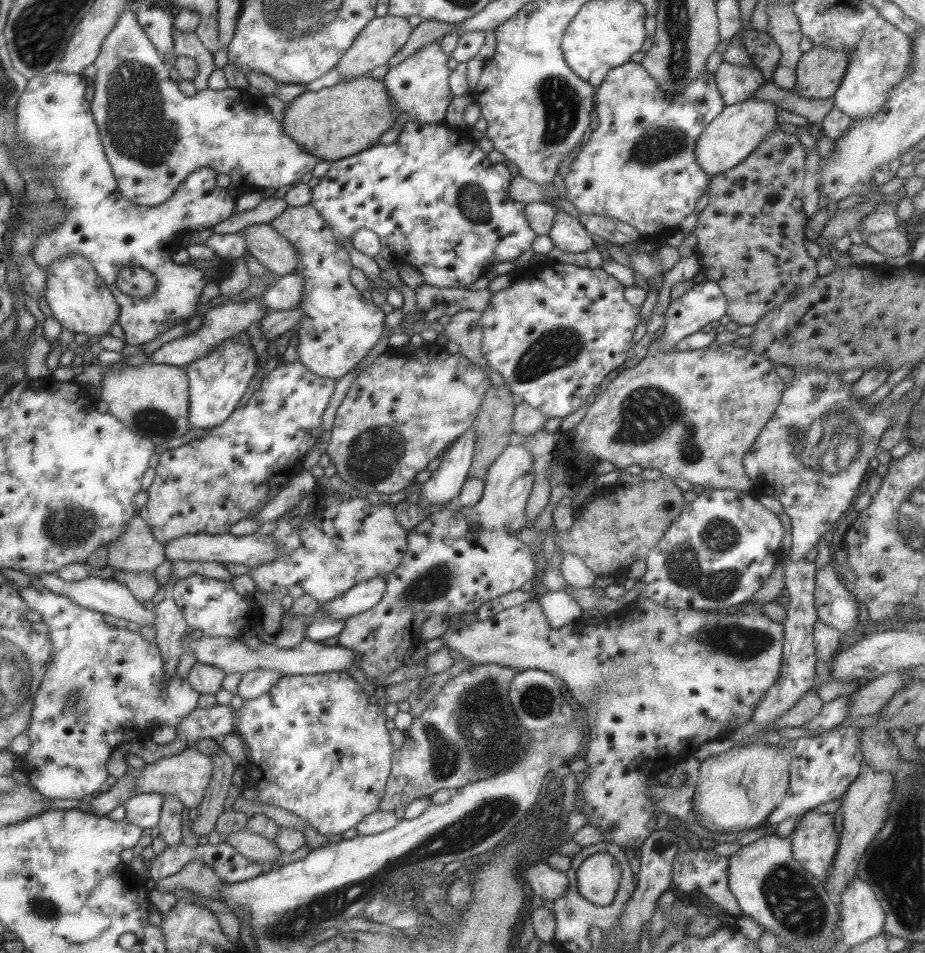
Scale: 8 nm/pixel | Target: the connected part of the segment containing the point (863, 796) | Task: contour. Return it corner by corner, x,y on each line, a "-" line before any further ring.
871,765
861,766
859,774
849,784
839,800
834,804
839,806
842,818
842,830
839,834
838,848
835,850
831,870
827,874
827,880
821,882
823,887
833,895
841,895
848,881
856,876
857,865
867,846
873,837
879,832
879,826
883,826
883,820
887,820
887,804
891,802
895,777
893,774
883,771
875,771

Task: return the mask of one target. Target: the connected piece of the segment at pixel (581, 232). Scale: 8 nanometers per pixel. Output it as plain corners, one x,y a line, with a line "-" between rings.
556,197
543,198
543,202
553,205
554,212
556,212
553,225
546,236
549,236
558,252
573,255
587,250
601,251
603,246
594,243
593,236
583,229
578,220
561,210
555,202

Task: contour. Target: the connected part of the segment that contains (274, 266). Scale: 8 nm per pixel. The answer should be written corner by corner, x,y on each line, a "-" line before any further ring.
269,223
252,225
241,232
245,237
246,252
257,258
269,272
283,275
295,268
299,253

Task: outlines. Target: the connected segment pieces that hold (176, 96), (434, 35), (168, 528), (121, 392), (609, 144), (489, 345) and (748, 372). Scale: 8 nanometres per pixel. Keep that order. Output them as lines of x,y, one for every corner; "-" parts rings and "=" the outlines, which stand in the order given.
128,2
130,5
125,5
125,9
119,13
119,17
115,20
115,25
101,43
99,54
94,60
95,74
93,82
95,85
93,99
90,103
91,113
93,116
94,124
96,125
99,141
104,149
104,154
108,164
111,166
111,172
117,182
117,188
119,192
138,206
157,206
165,202
173,194
175,188
183,182
183,179
191,172
199,168
211,168
217,174
224,174
229,177
230,183
237,186
240,192
263,190
267,188
281,188
281,186
287,186
287,184
297,183
297,180
307,174
313,169
320,159
317,156
309,155
309,152
304,152
304,149
299,147
290,137
285,134
280,126
280,123
275,120
275,116
271,114
268,107
264,102
264,96
251,96
245,89
235,89
227,87
225,90
211,90
205,88
203,91
197,91
194,96
185,97
179,92
177,81
171,80
168,76
169,67
163,59
157,54
157,50
147,35
143,32
143,29
139,27
139,23
135,21
134,3
=
423,20
417,24
416,27
412,28
410,37
407,42
393,55
385,65
389,67
399,64
399,62
405,60
407,56
418,51
425,44
435,41
437,38
445,35
447,32
455,32
454,29
449,29
446,23
442,23
436,20
=
298,361
278,363
262,378
246,405
235,408
219,426
211,427
201,438
172,449
165,449
154,468
154,479
146,489
147,501
137,515
151,528
152,535
162,545
183,535
229,533
231,525
260,504
265,504
297,473
302,471
304,454
316,444
321,427
321,414
333,394
336,379
317,376
=
139,364
139,366
125,366
117,369
112,367
103,371
100,383
100,403
106,404
108,413
119,422
130,428
135,434
151,440
154,446
167,442
170,438
181,436
191,430
187,424
188,410
188,378
183,367
171,364
=
629,61
607,72
601,85
595,88
594,100
599,124
575,158
570,157
569,171
562,181
563,190
567,192
565,200
571,202
579,214
629,224
640,237
659,234
673,226
677,228
708,188
709,176
697,164
694,149
698,136
725,106
716,88
714,74
703,70
682,92
666,96
640,63
=
550,260
543,264
541,270
539,270
539,274
536,276
535,274
529,276
529,278
521,276
521,278
517,278
517,280
513,277
511,284
509,284
507,288
495,291
491,294
489,304
482,310
481,326
483,326
483,330
481,348
479,348
479,351
481,351
483,358
485,358
488,367
502,376
505,384
507,384
507,387
513,395
519,395
525,404
529,404
531,408
535,408
535,410
538,410
541,414
549,418
563,418
581,406
581,403
591,394
595,386
599,385
606,374
624,365
627,354
629,354
632,348
633,332
640,320
640,306
629,304
623,298
623,290
624,286
621,285
615,277
603,271
601,267
590,269
589,267
577,266
573,262
=
713,338
713,342
709,346
689,351
659,352
659,342
651,342
646,354
633,368
626,368
617,373
616,377
609,381
605,390
586,409
581,420
572,429
562,432
561,449
567,445
565,444
567,437
571,437
573,439
573,442
571,442
573,449
583,449
583,451
591,453
591,456
595,456
596,460
607,460
607,462
611,462
615,468
620,470
631,466
631,464
637,464
642,469
659,470
667,478
683,478
693,486
699,484
704,488
729,489
736,492
750,493
753,484
751,484
751,480
747,478
747,474
743,470
743,455
749,450
749,447
755,441
755,437
771,417
771,413
775,411
775,407
781,400
784,387
783,380
771,367
771,361
761,354
749,350
747,347
732,346
730,343
717,344
715,338

